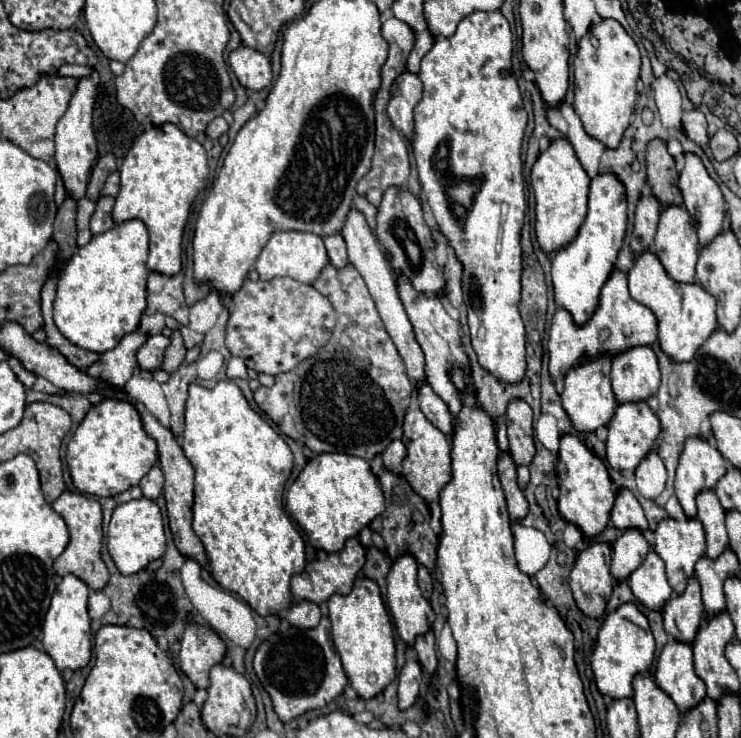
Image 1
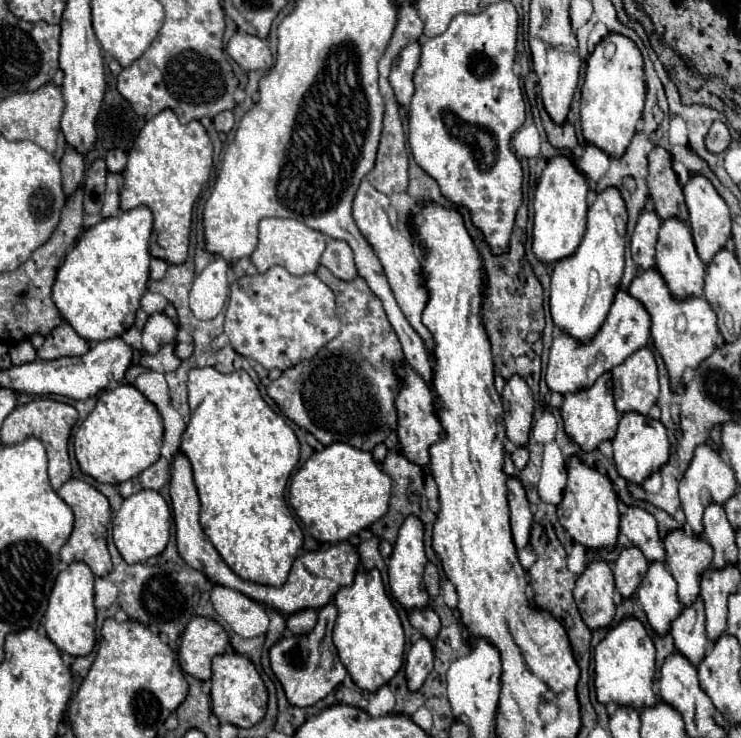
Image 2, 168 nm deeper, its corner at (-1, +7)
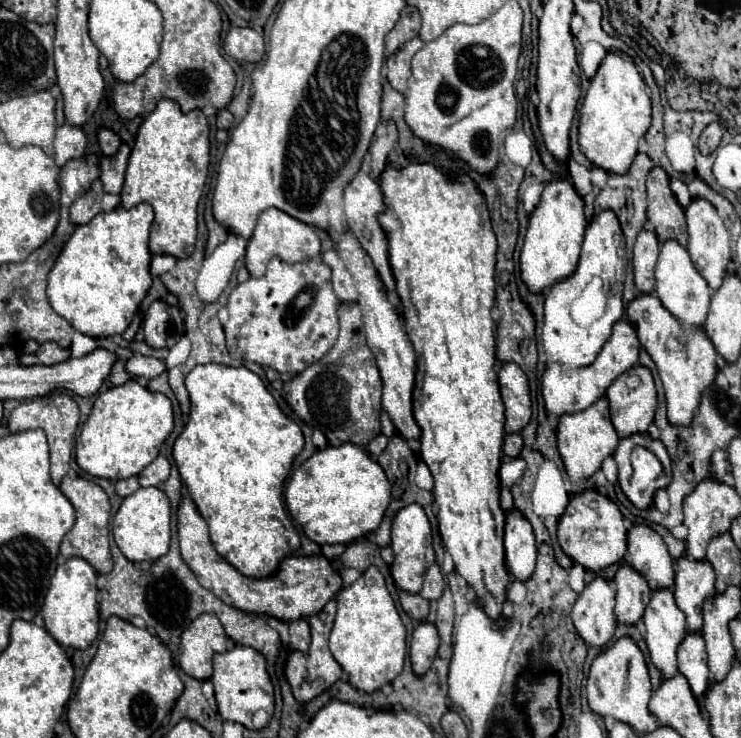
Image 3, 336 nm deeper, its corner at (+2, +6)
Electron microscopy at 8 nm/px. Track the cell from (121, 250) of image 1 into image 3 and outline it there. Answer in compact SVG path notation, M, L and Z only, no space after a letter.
M138 204L130 210L118 206L110 212L100 212L88 224L78 226L70 240L64 244L60 256L56 258L54 268L48 274L48 300L56 314L66 318L78 332L88 334L92 338L100 336L114 336L122 334L136 310L140 308L142 300L146 298L152 286L150 274L150 250L148 250L148 234L154 220L154 210L150 204Z

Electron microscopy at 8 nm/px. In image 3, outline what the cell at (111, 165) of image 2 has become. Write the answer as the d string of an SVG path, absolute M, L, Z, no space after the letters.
M100 128L98 130L98 144L100 144L104 156L114 156L116 150L118 150L118 146L120 146L120 138L112 130Z

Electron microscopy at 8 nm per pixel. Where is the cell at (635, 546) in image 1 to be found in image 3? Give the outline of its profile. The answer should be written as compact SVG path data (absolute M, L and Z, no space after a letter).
M620 566L616 578L616 620L620 624L636 624L650 602L650 588L646 580L630 566Z

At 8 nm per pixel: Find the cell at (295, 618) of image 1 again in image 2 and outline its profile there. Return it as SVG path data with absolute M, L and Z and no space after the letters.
M301 609L293 615L289 615L289 619L287 619L287 627L293 633L307 633L315 627L315 623L317 623L317 611L315 609Z

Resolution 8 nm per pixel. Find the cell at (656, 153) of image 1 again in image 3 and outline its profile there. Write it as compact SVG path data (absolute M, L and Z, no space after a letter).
M654 168L646 178L648 191L647 219L652 222L658 242L676 240L686 246L686 216L684 208L678 204L670 190L670 178L662 168Z

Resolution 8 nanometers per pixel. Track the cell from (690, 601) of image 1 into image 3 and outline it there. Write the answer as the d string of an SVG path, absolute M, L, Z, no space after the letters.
M698 632L686 634L684 642L678 648L678 672L688 680L692 694L700 702L702 694L706 694L706 682L712 682L706 664L706 648L702 634Z

